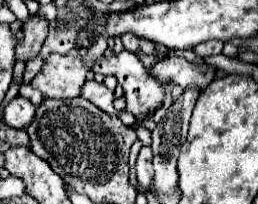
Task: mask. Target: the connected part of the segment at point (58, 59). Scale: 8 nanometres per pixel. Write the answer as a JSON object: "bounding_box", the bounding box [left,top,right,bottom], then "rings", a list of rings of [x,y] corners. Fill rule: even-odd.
{"bounding_box":[32,38,108,98],"rings":[[[100,38],[94,42],[90,50],[72,48],[66,56],[50,54],[46,58],[44,70],[32,80],[32,86],[40,90],[46,98],[74,98],[80,96],[82,84],[86,82],[86,74],[90,64],[104,54],[108,48],[106,40]]]}

